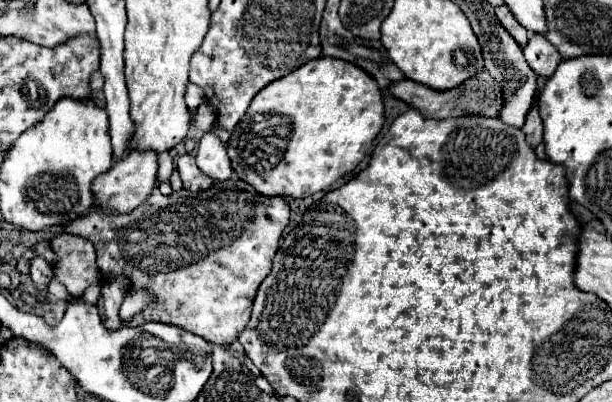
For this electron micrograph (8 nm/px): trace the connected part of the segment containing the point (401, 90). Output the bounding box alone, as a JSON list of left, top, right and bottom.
[389,71,505,119]

